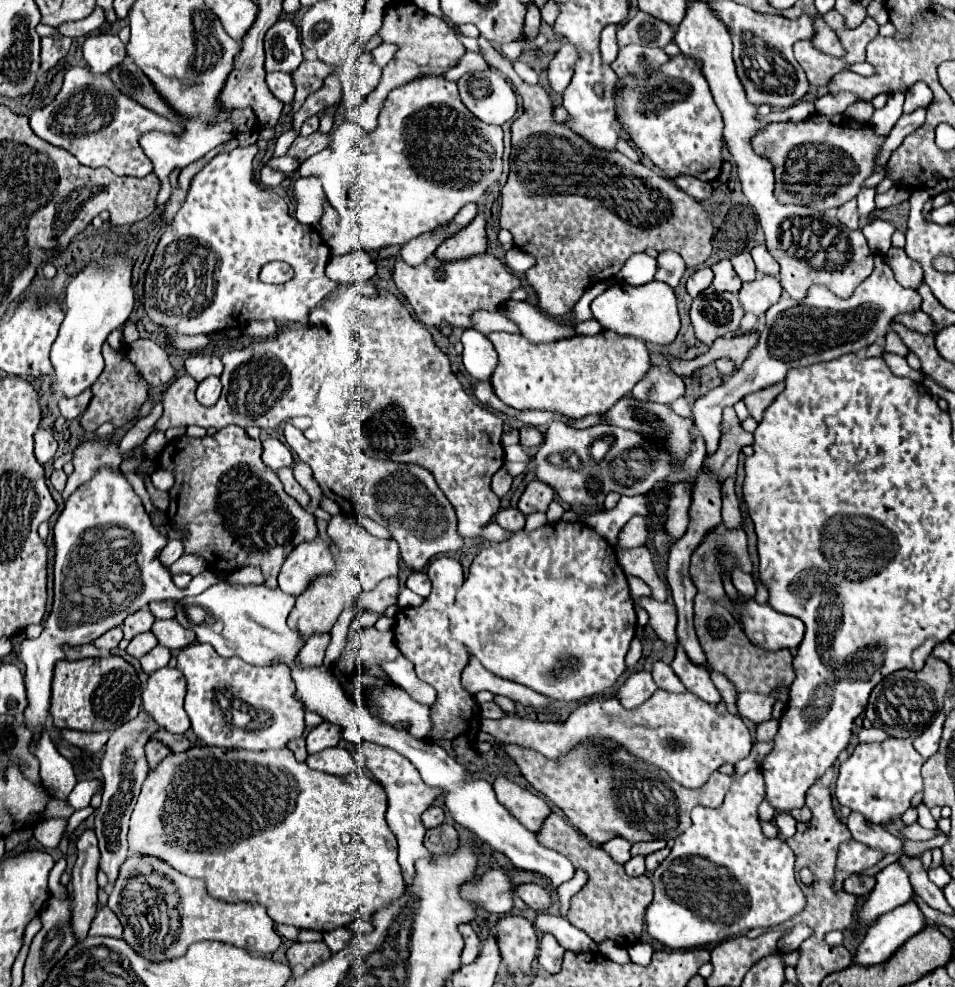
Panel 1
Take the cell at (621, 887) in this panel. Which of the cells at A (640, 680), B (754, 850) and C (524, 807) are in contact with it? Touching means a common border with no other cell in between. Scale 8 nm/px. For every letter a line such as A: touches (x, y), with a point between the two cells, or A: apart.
A: apart
B: touches (650, 903)
C: touches (543, 823)

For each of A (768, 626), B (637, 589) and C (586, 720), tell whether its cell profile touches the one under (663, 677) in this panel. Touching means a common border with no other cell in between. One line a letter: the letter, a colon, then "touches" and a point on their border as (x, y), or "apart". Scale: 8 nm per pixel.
A: apart
B: apart
C: touches (672, 691)

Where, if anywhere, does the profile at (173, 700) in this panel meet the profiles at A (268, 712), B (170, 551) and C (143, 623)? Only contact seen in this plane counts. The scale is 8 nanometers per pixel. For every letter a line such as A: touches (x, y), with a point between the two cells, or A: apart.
A: touches (185, 695)
B: apart
C: apart

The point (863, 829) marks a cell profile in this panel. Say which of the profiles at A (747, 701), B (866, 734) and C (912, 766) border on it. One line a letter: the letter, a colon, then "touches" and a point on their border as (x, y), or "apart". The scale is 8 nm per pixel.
A: apart
B: apart
C: touches (867, 819)

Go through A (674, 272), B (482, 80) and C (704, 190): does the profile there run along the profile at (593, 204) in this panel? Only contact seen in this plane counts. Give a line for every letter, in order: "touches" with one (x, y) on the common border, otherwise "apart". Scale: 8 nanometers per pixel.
A: touches (677, 253)
B: touches (506, 79)
C: touches (685, 191)

